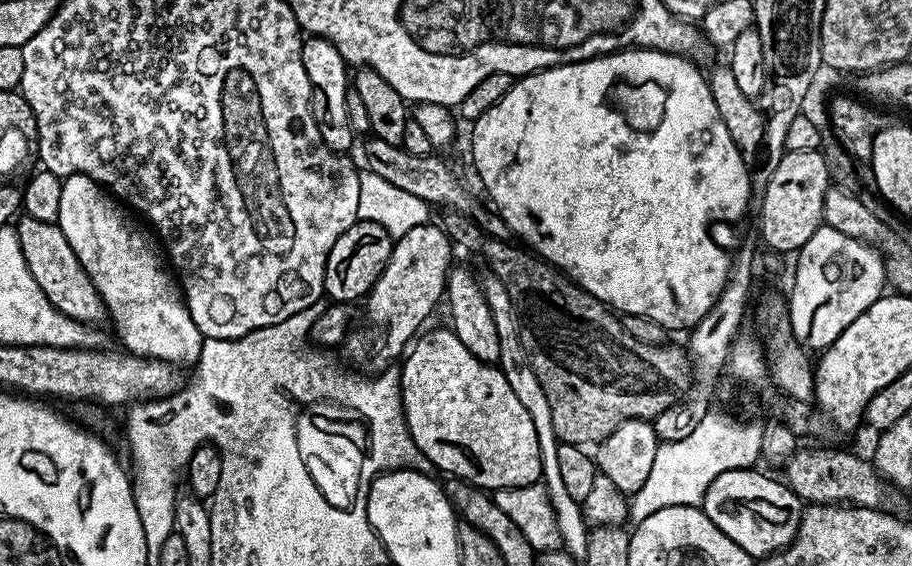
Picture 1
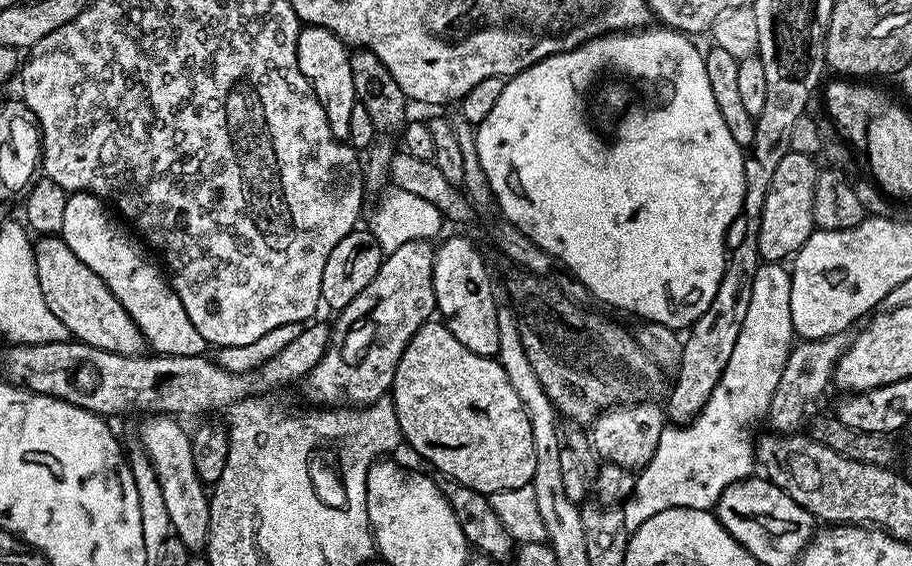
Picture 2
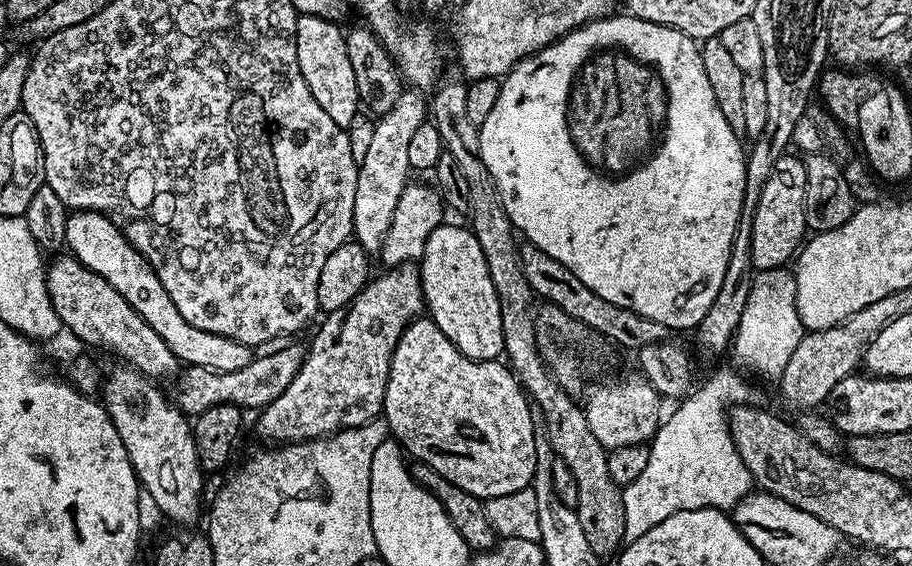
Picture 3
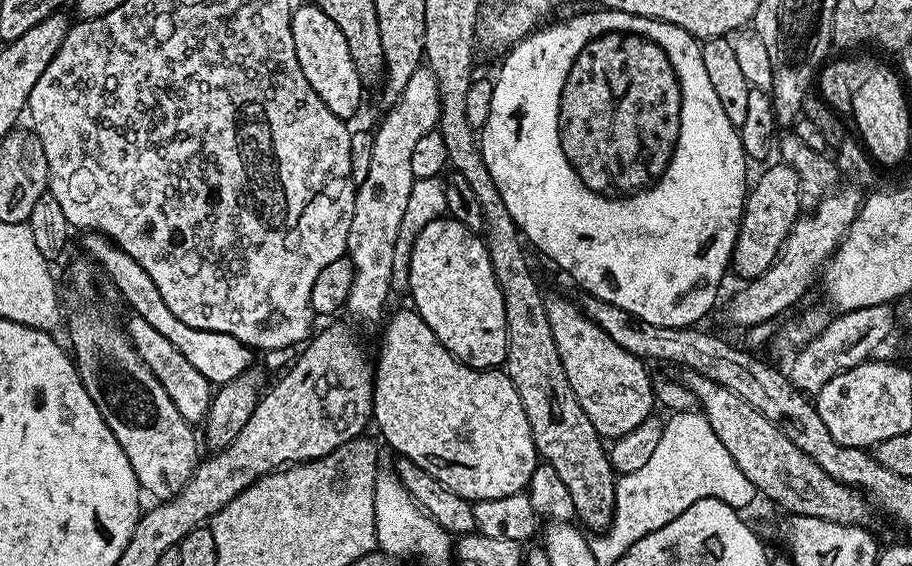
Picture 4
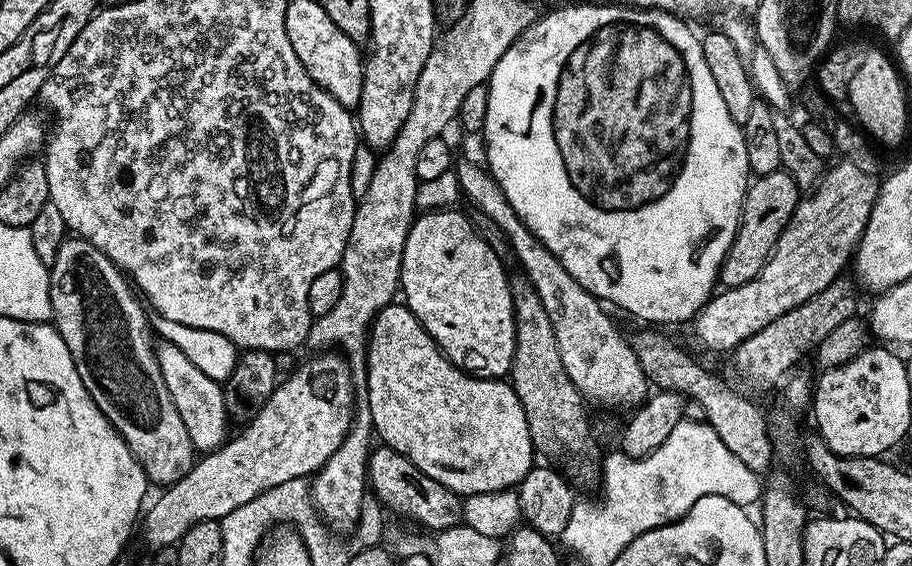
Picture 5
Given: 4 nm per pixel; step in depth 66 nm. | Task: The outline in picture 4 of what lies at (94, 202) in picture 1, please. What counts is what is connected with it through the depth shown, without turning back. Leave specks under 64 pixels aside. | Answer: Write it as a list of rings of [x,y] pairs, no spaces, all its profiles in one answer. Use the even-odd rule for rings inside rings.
[[[89,231],[85,236],[88,236],[84,240],[84,248],[88,251],[85,253],[95,260],[112,280],[112,284],[120,292],[120,300],[125,305],[128,303],[133,308],[131,311],[135,315],[146,318],[146,322],[150,322],[150,326],[154,326],[154,330],[158,330],[158,334],[170,338],[170,342],[174,342],[174,346],[178,346],[178,350],[182,350],[182,354],[186,354],[186,362],[190,362],[190,366],[194,366],[194,370],[198,370],[198,374],[207,377],[209,384],[213,386],[225,384],[238,378],[238,374],[242,374],[242,370],[253,367],[254,352],[248,345],[238,342],[238,338],[234,338],[230,334],[198,330],[194,326],[186,326],[186,322],[182,322],[182,318],[174,318],[170,306],[166,306],[162,294],[158,294],[158,286],[154,286],[150,274],[146,274],[146,270],[142,270],[142,266],[138,266],[138,262],[134,262],[134,258],[130,258],[130,254],[126,254],[108,237],[100,235],[99,232]]]

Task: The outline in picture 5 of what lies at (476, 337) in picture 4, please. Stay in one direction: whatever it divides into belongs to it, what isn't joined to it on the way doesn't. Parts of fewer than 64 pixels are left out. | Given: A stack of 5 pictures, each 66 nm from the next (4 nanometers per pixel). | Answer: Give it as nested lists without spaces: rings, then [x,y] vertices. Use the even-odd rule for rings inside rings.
[[[452,206],[439,210],[424,210],[412,221],[400,267],[400,287],[403,303],[422,322],[434,338],[444,357],[457,364],[469,376],[483,376],[486,380],[507,377],[512,371],[516,349],[514,302],[509,273],[503,262],[482,239],[467,215]]]

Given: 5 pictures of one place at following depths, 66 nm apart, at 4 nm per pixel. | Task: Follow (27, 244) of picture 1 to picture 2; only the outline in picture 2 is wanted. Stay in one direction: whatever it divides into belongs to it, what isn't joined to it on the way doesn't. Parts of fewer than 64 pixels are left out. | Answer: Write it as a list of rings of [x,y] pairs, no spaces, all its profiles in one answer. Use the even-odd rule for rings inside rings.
[[[61,235],[43,236],[35,241],[32,250],[34,270],[38,274],[38,286],[42,286],[42,298],[50,306],[50,314],[66,326],[69,337],[79,343],[89,344],[98,350],[123,356],[143,356],[146,352],[146,341],[138,326],[126,314],[122,302],[114,298],[110,286],[66,246]]]

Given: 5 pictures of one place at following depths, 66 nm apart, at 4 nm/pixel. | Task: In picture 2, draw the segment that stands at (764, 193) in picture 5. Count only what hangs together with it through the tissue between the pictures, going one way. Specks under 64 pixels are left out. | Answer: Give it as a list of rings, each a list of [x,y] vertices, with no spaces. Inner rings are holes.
[[[788,151],[774,178],[770,181],[765,206],[761,210],[761,232],[758,234],[758,250],[764,262],[784,262],[796,253],[812,237],[814,225],[815,182],[818,173],[817,161],[806,154]]]

